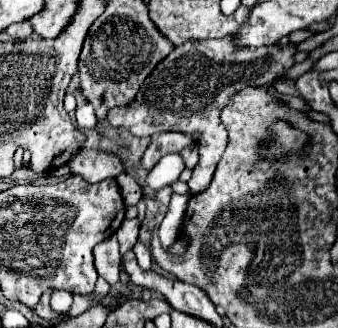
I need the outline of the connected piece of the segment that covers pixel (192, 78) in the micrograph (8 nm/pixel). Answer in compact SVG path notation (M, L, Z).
M231 36L185 42L157 64L143 82L133 106L113 108L107 114L107 122L115 128L129 130L133 136L153 136L161 132L183 132L193 136L199 146L199 162L193 170L193 178L189 180L189 190L191 194L199 194L209 186L227 144L227 130L219 120L221 110L247 86L275 86L283 96L297 96L295 80L279 78L295 64L295 52L295 44L287 44L283 48L275 44L237 50Z

